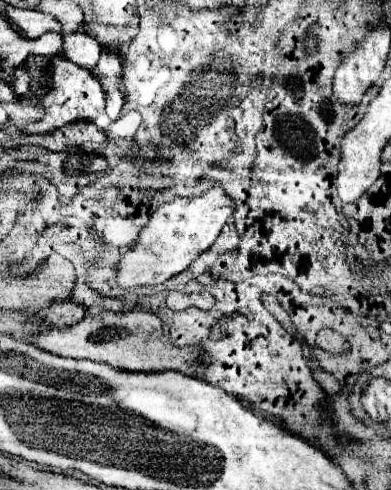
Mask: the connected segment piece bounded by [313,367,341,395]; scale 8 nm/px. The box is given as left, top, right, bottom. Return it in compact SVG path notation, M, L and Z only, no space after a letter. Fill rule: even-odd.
M317 367L315 369L315 381L323 387L323 391L327 393L327 395L335 395L335 393L339 393L341 391L341 385L337 383L337 379L331 375L331 373L325 373L321 367Z

